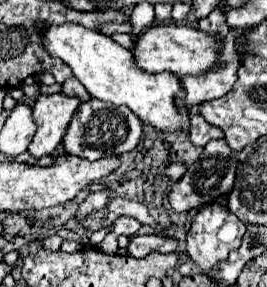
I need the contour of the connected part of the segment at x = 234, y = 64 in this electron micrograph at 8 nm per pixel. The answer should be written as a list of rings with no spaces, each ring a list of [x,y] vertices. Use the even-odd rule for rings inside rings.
[[[230,30],[225,36],[224,47],[219,56],[219,64],[201,76],[183,76],[181,86],[185,90],[183,98],[177,98],[175,104],[179,108],[191,108],[195,104],[203,104],[207,100],[215,100],[225,96],[233,84],[240,65],[235,49],[235,31]]]

